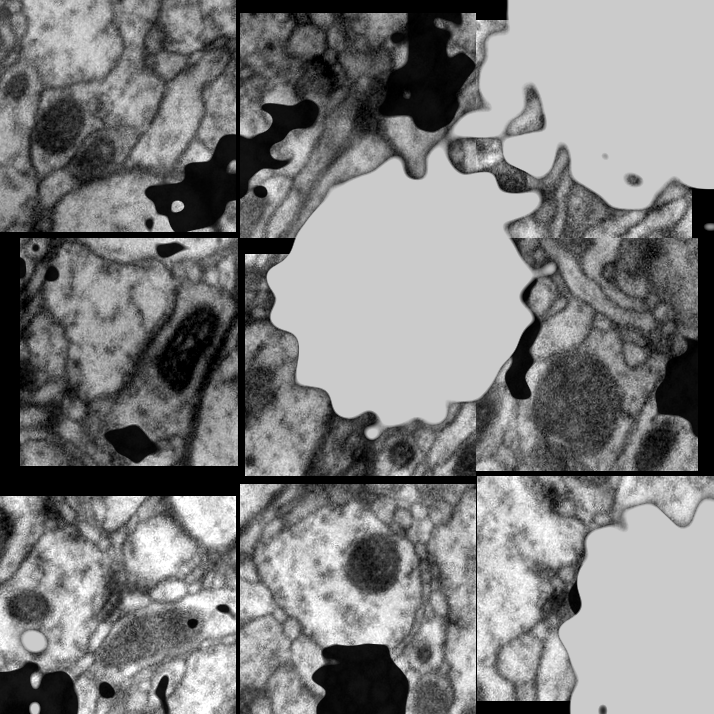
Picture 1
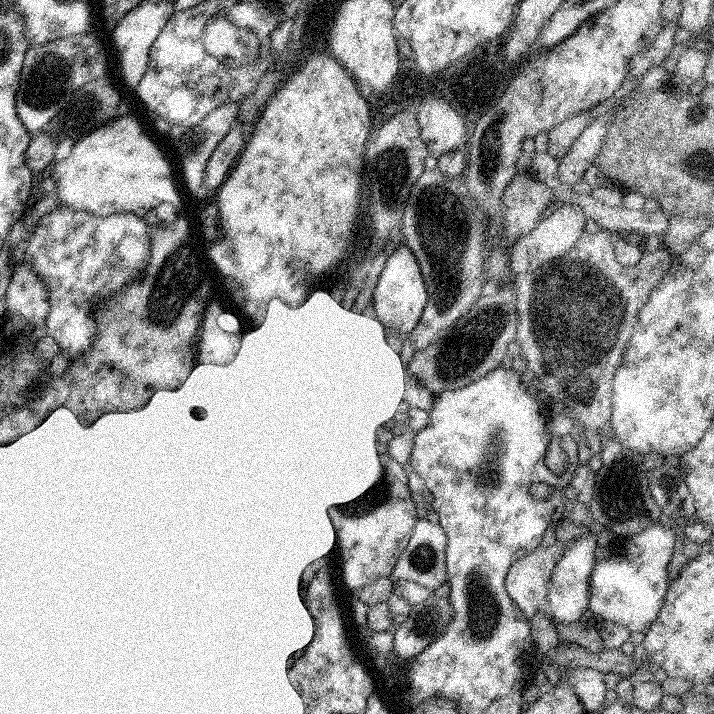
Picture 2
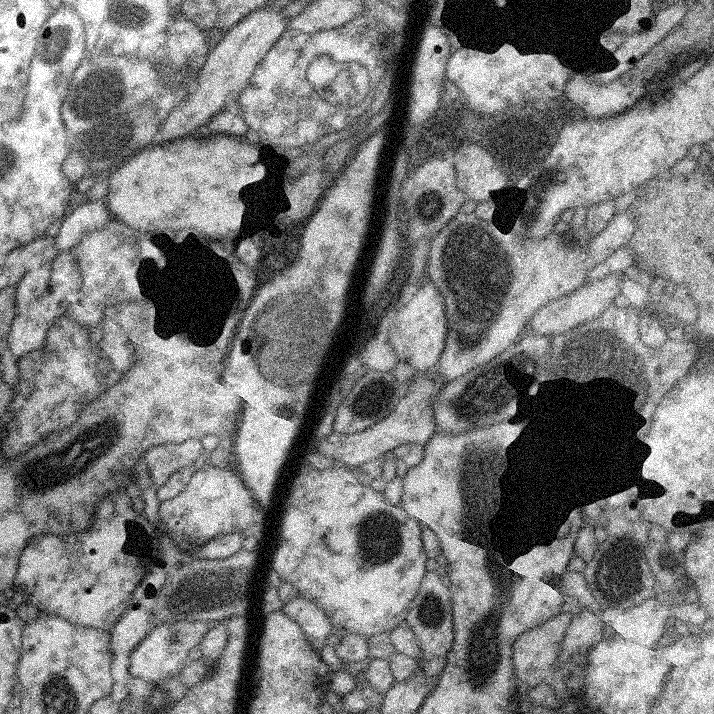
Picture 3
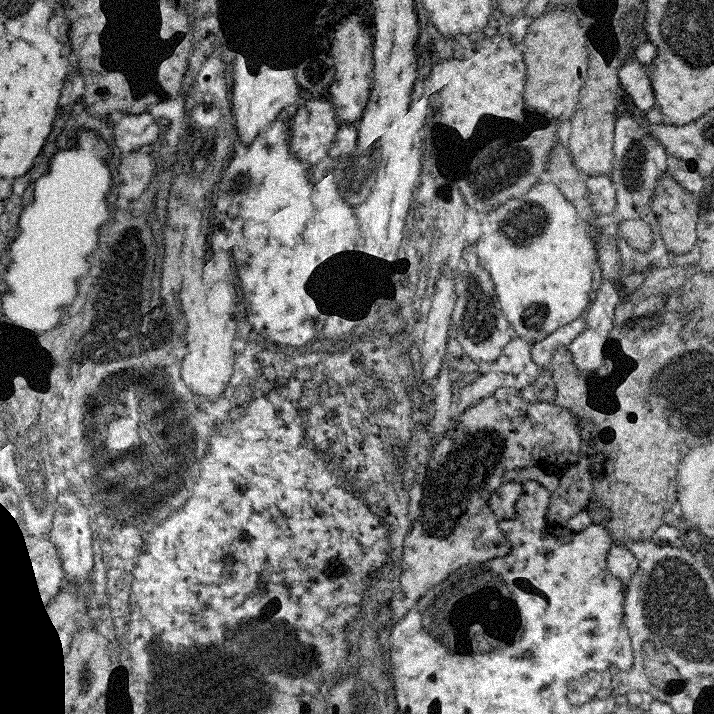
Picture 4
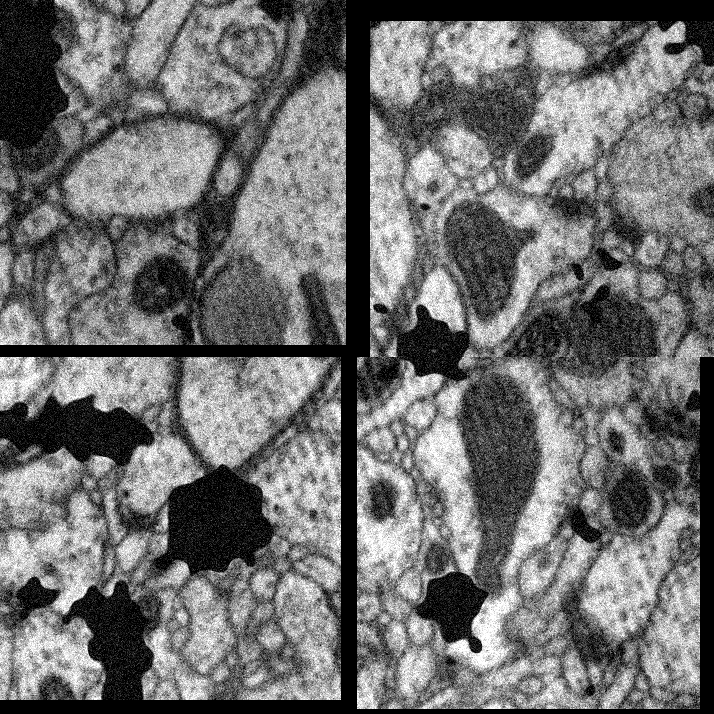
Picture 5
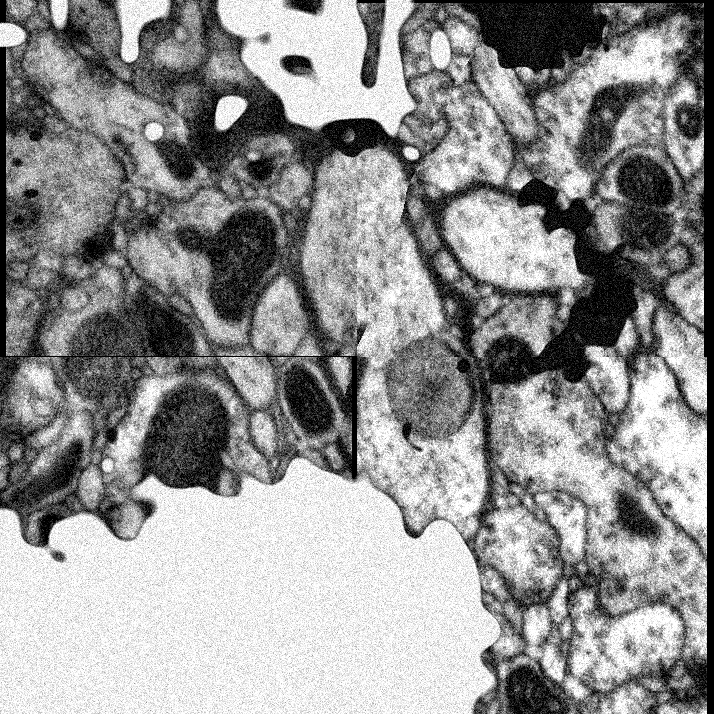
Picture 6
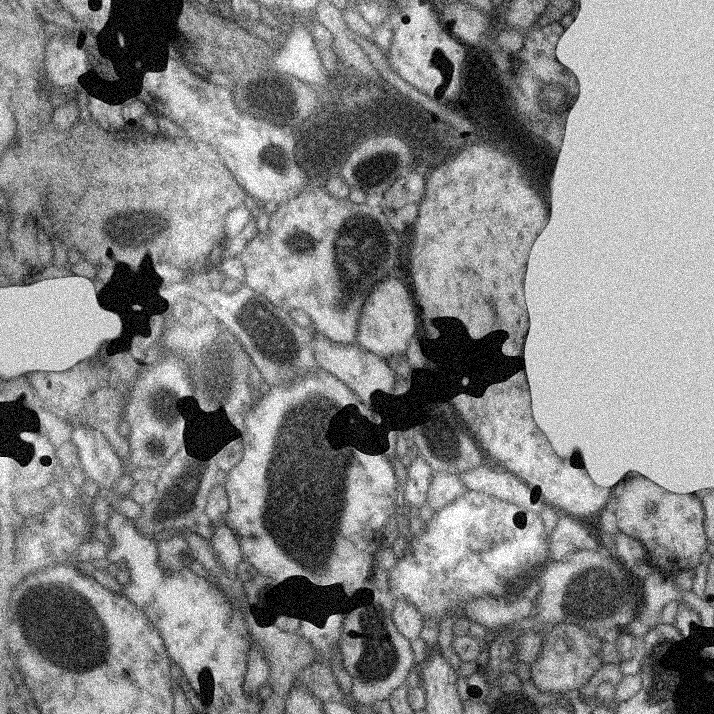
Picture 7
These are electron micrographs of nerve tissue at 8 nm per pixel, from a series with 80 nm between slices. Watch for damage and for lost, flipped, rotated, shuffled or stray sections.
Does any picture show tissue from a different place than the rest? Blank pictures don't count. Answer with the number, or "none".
4

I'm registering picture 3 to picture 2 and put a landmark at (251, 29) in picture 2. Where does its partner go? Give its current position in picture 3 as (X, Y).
(353, 65)

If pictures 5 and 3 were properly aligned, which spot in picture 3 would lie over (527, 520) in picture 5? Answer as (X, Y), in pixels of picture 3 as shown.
(535, 588)

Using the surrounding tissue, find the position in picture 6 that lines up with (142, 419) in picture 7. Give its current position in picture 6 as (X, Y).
(15, 393)

